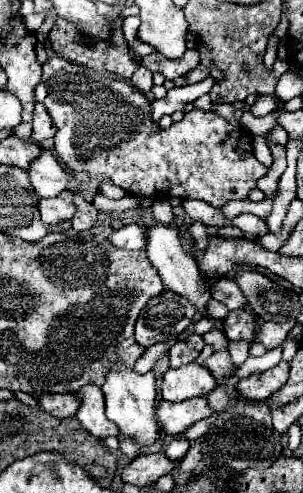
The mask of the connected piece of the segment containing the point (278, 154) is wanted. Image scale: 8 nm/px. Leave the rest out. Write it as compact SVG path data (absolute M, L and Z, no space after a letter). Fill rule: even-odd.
M269 145L269 147L273 151L273 159L275 161L273 161L269 173L257 181L257 187L267 197L275 197L277 195L277 187L279 187L279 179L281 179L283 171L287 169L287 161L285 161L285 147L281 147L281 145Z

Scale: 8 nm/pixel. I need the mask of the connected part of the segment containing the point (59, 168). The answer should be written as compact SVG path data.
M41 149L41 155L29 165L29 181L39 197L57 197L69 187L71 173L53 157L49 149Z

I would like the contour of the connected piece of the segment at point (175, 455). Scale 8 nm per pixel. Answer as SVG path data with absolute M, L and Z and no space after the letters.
M173 439L173 441L167 445L165 455L167 455L169 459L181 459L181 457L187 453L187 449L189 449L189 441L187 441L187 439Z

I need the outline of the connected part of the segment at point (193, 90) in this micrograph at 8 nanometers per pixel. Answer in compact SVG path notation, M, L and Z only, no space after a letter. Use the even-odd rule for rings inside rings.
M207 77L207 79L199 81L199 83L191 83L191 85L185 85L185 87L169 89L163 99L153 99L153 103L151 103L153 119L159 121L163 115L173 115L177 109L185 109L197 97L209 93L213 85L215 85L215 81L211 77Z

